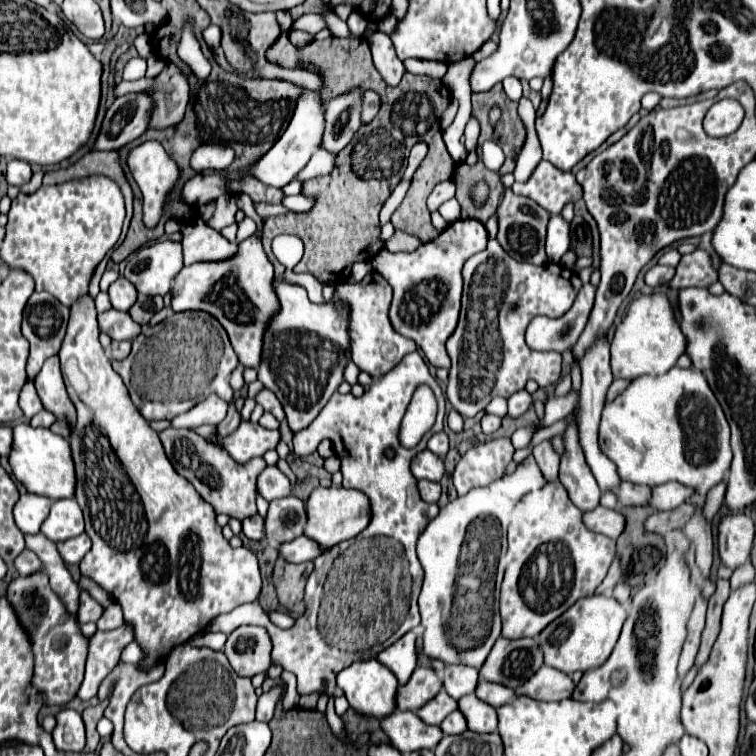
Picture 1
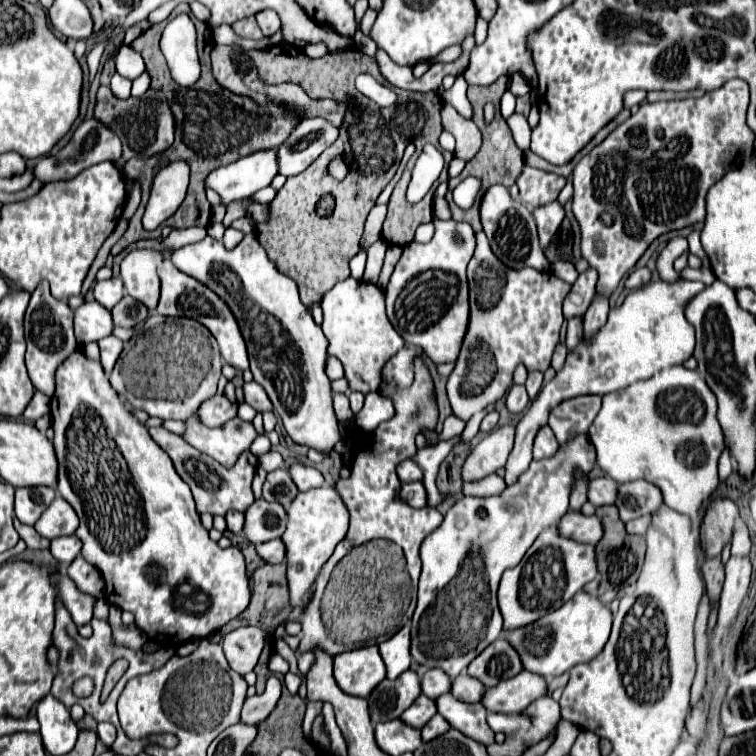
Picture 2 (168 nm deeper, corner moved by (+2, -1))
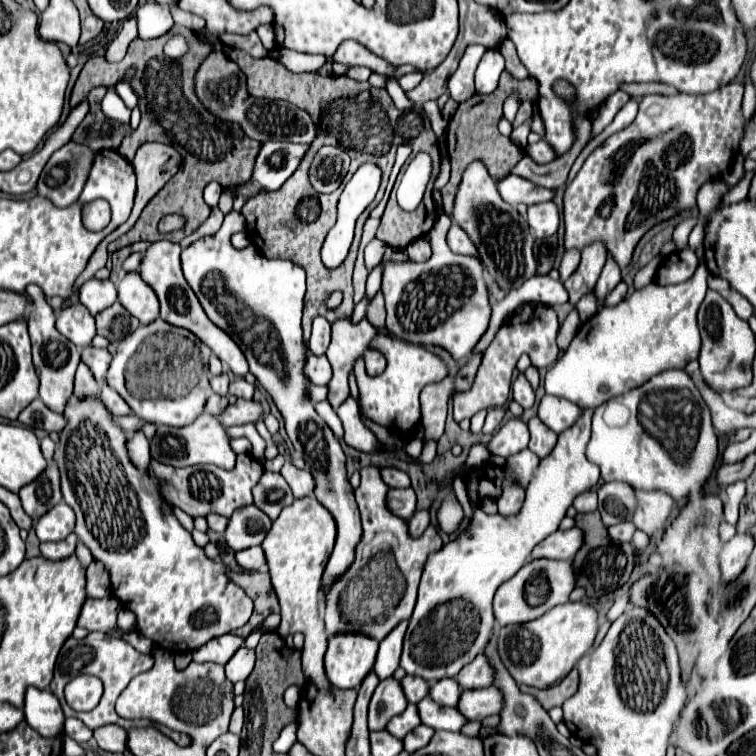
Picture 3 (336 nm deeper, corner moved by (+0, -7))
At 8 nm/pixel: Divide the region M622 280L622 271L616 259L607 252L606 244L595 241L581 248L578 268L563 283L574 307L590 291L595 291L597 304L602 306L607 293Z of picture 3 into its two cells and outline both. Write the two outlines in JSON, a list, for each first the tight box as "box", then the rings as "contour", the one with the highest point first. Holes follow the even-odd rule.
[{"box":[563,241,608,307],"contour":[[[595,241],[595,243],[581,248],[581,260],[578,268],[563,282],[571,305],[576,307],[583,296],[593,291],[608,255],[606,244],[602,241]]]},{"box":[593,255,622,306],"contour":[[[608,255],[606,263],[602,267],[602,273],[598,277],[595,288],[593,288],[595,296],[597,296],[597,304],[602,306],[607,293],[613,291],[616,285],[622,280],[622,271],[619,269],[616,259],[612,255]]]}]

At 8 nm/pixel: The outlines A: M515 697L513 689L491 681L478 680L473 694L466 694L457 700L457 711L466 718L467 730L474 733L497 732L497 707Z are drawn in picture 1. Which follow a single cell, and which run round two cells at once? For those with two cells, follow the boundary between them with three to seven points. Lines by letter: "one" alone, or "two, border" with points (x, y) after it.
A: two, border (472, 694), (484, 701), (496, 708)

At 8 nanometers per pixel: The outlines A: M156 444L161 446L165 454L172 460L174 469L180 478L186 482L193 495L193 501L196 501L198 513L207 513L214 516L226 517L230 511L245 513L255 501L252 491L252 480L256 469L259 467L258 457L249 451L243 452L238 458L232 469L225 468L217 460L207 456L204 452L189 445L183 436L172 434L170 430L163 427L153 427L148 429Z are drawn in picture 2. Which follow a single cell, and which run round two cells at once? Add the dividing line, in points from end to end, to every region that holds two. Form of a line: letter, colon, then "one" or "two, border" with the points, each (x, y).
A: one

